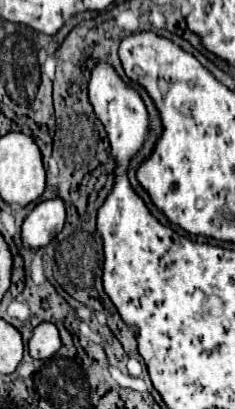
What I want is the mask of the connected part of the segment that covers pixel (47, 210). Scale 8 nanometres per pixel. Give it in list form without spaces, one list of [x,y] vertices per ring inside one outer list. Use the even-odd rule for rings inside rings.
[[[60,198],[40,202],[22,224],[22,242],[30,248],[46,246],[56,232],[62,230],[66,218],[64,202]]]

